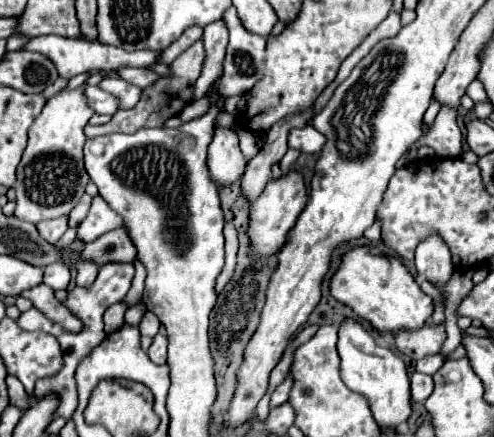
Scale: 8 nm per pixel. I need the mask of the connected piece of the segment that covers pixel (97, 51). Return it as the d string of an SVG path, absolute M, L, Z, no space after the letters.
M49 34L49 36L37 36L31 38L21 50L31 50L31 52L39 52L47 58L51 58L51 62L55 64L59 76L63 78L73 78L77 74L85 74L89 70L101 70L101 72L109 72L109 70L117 70L119 66L149 66L155 64L155 58L159 52L151 52L151 50L139 50L139 52L125 52L117 46L107 46L101 42L91 42L85 38L65 38L65 36L57 36L57 34Z

